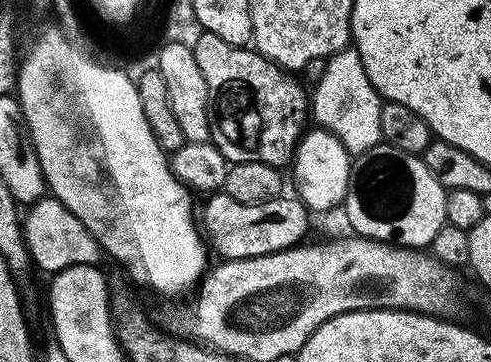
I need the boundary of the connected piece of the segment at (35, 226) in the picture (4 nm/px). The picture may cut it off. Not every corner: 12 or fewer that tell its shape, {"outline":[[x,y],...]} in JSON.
{"outline":[[55,197],[22,226],[35,268],[97,264],[98,241]]}

